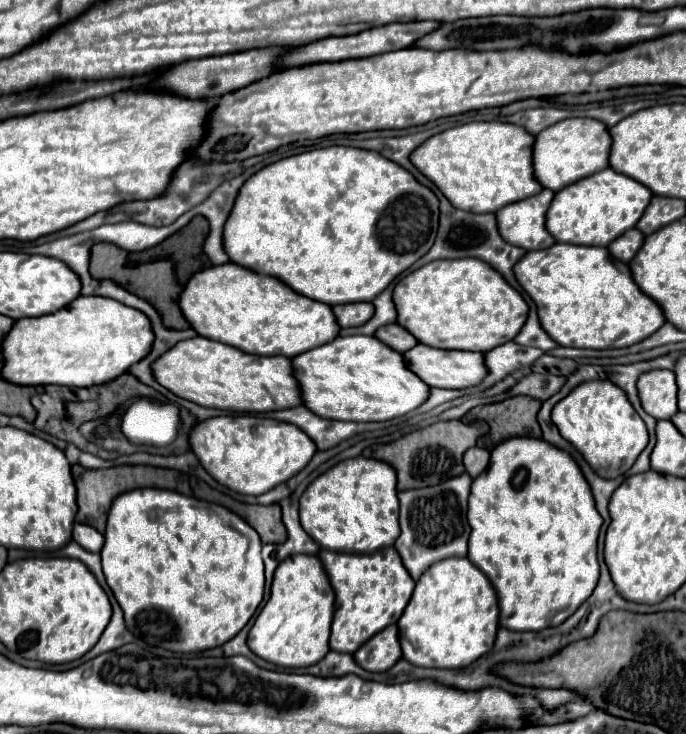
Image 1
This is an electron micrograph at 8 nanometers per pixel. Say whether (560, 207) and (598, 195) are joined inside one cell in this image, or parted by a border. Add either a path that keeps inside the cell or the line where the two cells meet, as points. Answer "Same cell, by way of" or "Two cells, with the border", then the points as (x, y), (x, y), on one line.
Same cell, by way of (579, 200)

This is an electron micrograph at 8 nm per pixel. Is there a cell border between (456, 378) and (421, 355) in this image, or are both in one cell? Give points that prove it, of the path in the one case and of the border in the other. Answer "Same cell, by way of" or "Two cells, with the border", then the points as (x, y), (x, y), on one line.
Same cell, by way of (457, 375), (430, 369)

